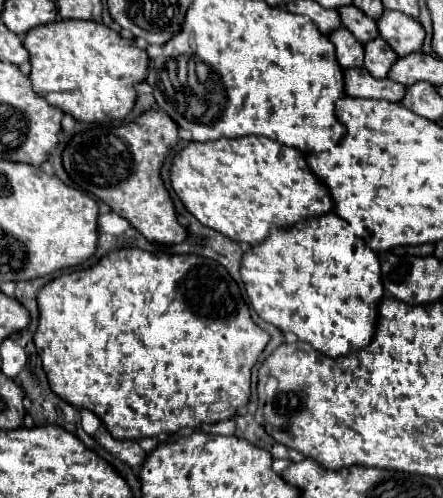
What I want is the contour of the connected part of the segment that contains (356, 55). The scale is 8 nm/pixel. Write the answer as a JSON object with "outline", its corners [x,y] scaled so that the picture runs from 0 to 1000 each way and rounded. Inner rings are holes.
{"outline":[[[767,56],[758,64],[745,68],[745,80],[758,92],[758,116],[763,129],[772,137],[817,137],[817,88],[808,88],[808,80],[799,76],[799,68],[790,68],[790,60]]]}

